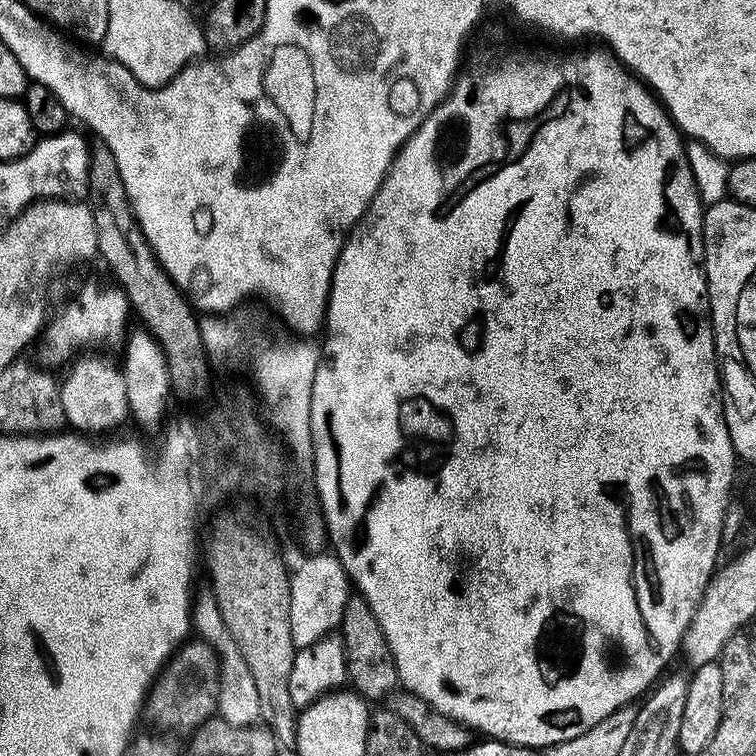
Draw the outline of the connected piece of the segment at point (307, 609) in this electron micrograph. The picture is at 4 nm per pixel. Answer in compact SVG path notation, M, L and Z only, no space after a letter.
M334 554L324 555L305 555L305 560L290 572L290 638L294 638L297 649L337 631L342 622L342 610L346 610L348 597L354 592L342 562Z

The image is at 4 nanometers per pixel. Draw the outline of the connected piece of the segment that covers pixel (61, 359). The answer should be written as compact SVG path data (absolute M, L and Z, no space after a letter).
M115 283L88 284L80 292L80 297L73 304L64 308L61 316L56 316L47 321L42 335L39 337L39 359L45 365L67 365L77 354L85 350L104 350L107 344L119 345L125 339L129 331L128 316L130 317L130 305L128 295Z

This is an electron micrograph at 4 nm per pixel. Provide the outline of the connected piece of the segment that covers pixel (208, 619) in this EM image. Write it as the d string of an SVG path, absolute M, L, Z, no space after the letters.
M211 591L195 597L192 605L192 628L195 635L205 640L216 652L220 659L220 689L216 712L226 722L234 726L255 724L260 720L260 707L258 706L258 689L254 677L250 674L250 666L246 666L246 658L242 658L242 650L238 650L238 642L234 642L234 634L226 630L226 622L222 622L222 614L218 610L218 602L213 598Z

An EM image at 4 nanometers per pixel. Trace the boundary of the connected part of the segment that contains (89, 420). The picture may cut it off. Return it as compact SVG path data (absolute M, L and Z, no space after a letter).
M80 354L67 365L64 380L59 381L62 410L66 410L67 427L80 434L112 434L130 413L126 402L126 378L123 367L108 354Z

